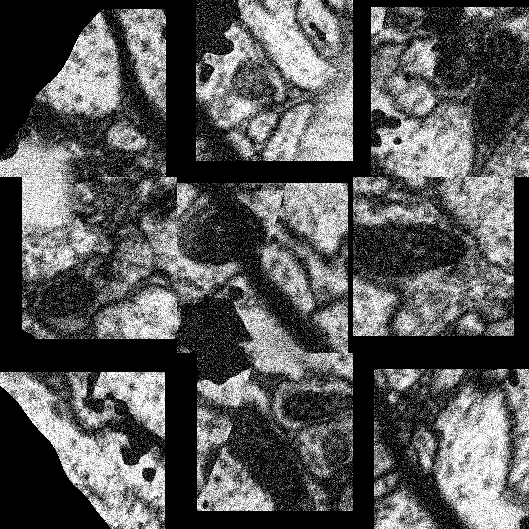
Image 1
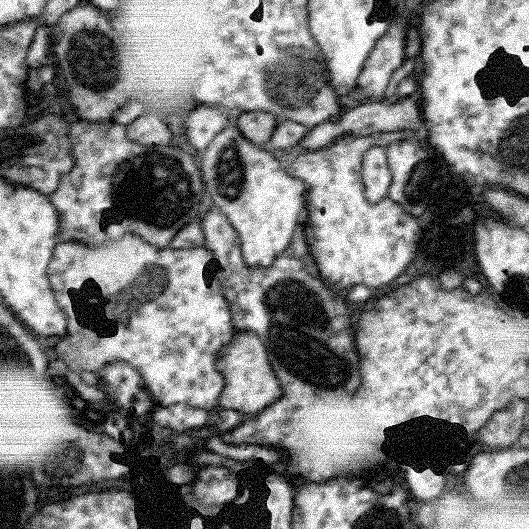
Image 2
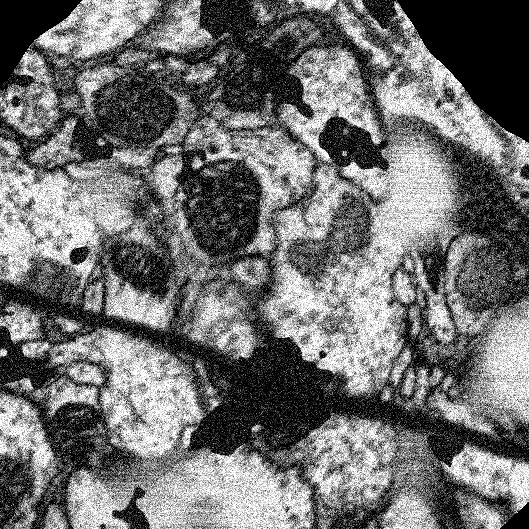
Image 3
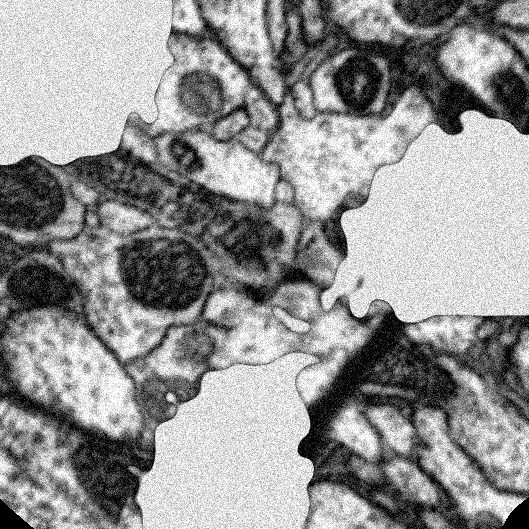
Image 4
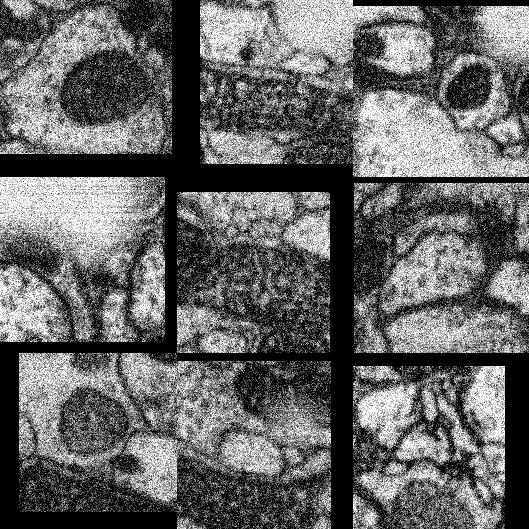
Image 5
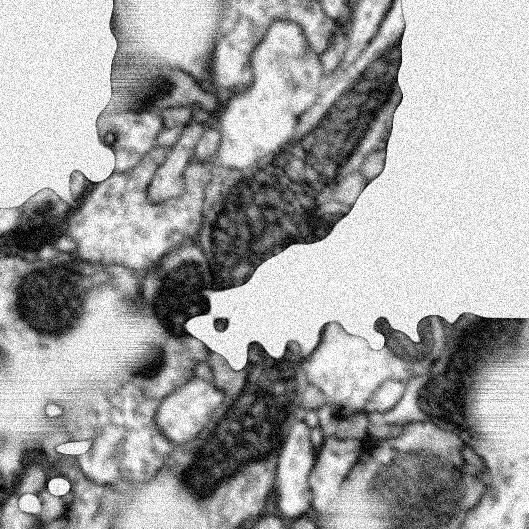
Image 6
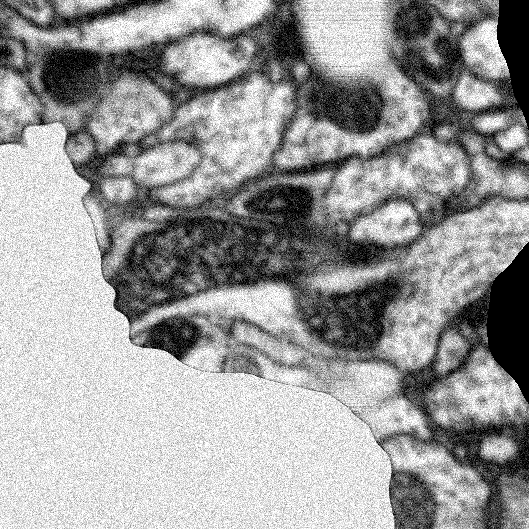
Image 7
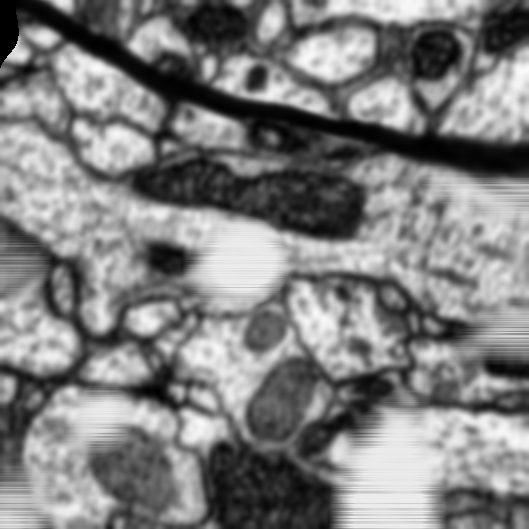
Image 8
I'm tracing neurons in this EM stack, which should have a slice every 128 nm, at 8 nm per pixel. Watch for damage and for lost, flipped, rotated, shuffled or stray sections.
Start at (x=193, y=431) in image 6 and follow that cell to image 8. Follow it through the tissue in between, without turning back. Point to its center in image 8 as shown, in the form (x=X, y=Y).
(x=113, y=150)

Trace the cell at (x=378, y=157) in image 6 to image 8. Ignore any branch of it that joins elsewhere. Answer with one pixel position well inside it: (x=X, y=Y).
(x=429, y=326)

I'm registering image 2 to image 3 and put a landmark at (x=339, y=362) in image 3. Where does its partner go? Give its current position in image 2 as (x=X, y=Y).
(x=220, y=354)

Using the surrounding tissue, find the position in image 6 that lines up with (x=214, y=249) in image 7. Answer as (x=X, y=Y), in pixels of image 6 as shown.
(x=238, y=260)

